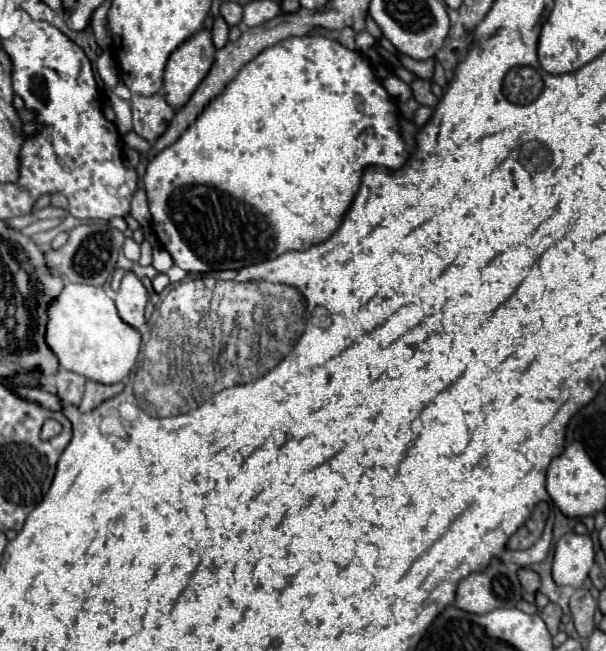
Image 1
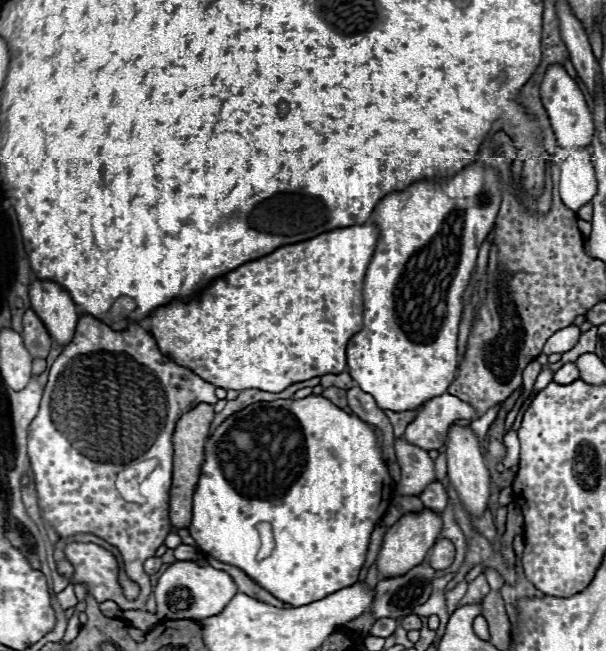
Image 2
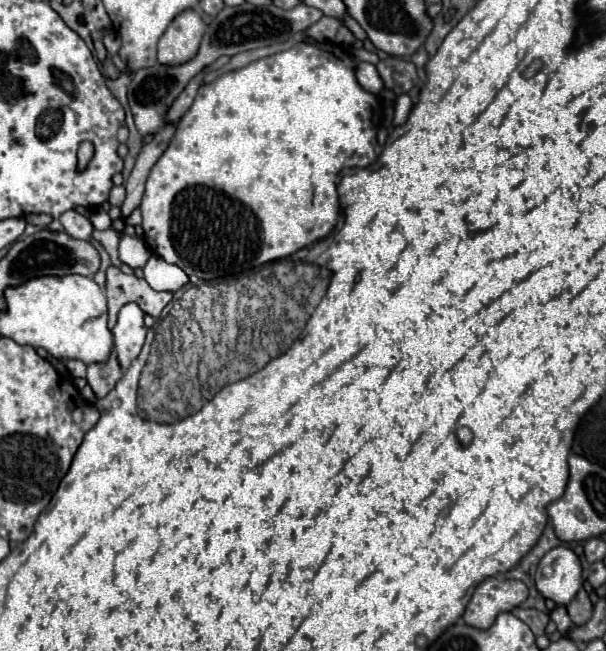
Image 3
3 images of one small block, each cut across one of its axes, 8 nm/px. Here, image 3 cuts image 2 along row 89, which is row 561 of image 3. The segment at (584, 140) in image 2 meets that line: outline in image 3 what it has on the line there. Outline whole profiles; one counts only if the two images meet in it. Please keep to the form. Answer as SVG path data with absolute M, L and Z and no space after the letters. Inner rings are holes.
M564 546L552 548L538 564L536 588L538 592L566 606L582 586L582 568L578 556Z

